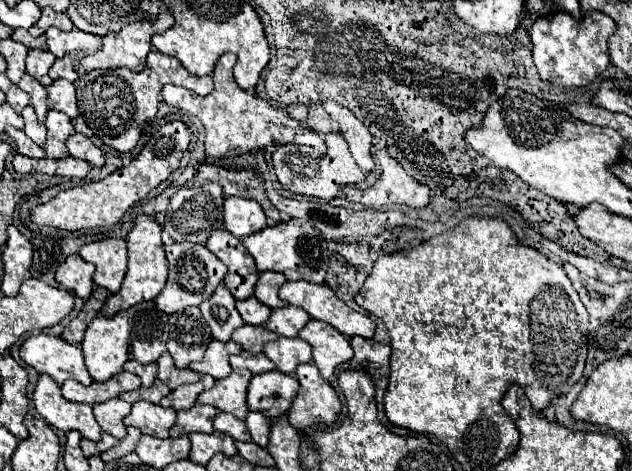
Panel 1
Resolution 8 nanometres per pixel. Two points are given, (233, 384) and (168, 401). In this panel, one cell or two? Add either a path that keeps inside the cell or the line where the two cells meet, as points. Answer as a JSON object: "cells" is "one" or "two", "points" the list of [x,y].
{"cells":"two","points":[[196,404],[199,394],[201,394],[201,392],[204,392],[205,390],[210,390],[211,388],[213,388],[216,379]]}

